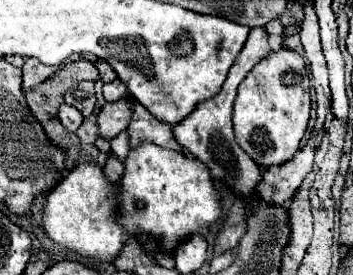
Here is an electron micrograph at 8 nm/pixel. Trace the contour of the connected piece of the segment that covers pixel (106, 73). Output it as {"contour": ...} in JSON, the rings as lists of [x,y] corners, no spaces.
{"contour":[[[83,54],[83,58],[85,58],[85,60],[89,60],[89,62],[93,62],[93,64],[97,66],[97,70],[99,70],[99,74],[101,74],[101,80],[103,80],[103,82],[111,82],[111,80],[115,80],[115,78],[117,78],[115,70],[113,70],[105,60],[101,60],[101,58],[93,56],[93,54]]]}

